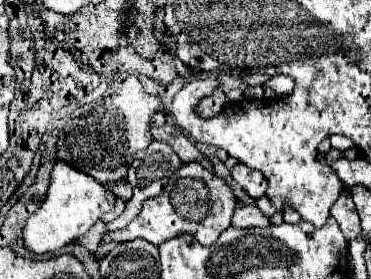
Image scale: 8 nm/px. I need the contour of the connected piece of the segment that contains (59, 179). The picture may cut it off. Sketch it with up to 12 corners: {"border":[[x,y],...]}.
{"border":[[66,162],[22,228],[42,256],[114,210],[112,192]]}

